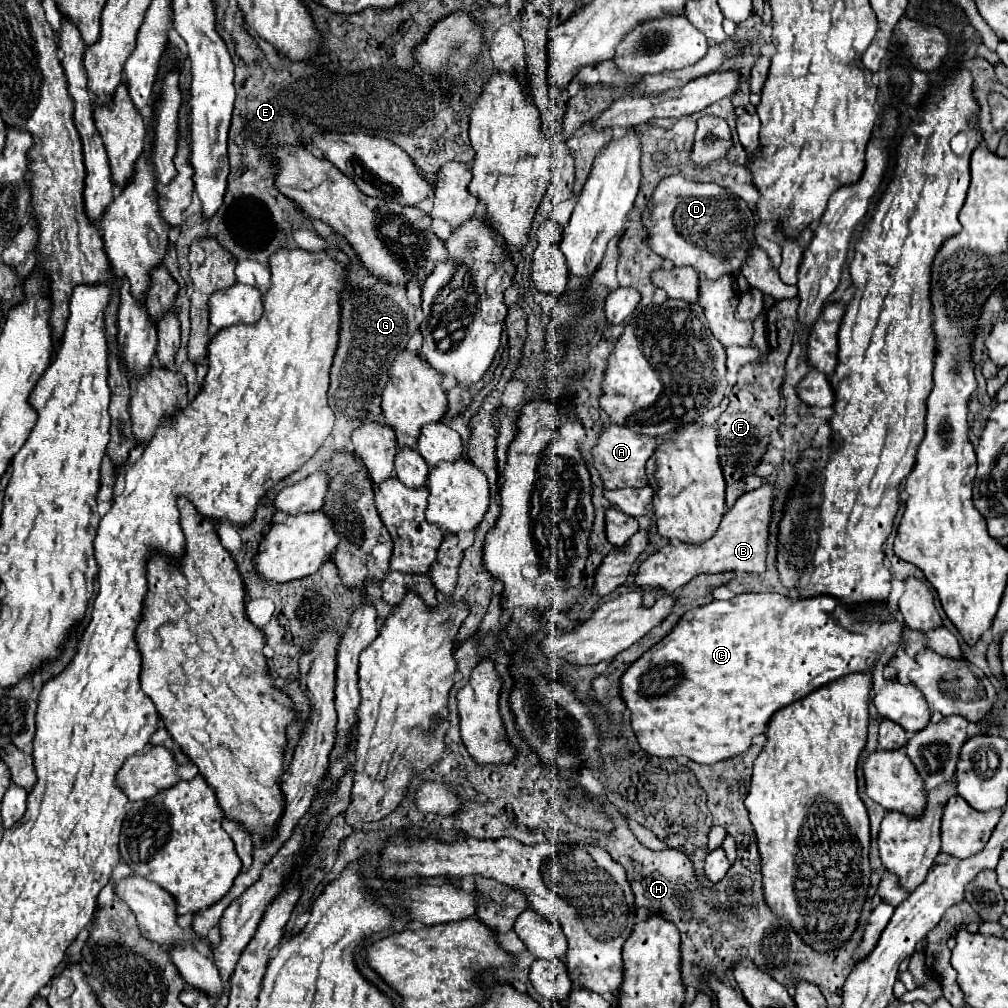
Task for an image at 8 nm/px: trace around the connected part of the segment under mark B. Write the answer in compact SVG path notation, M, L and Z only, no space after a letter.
M760 486L752 492L742 494L732 508L726 510L720 526L712 538L698 546L686 546L682 542L668 544L648 556L636 570L634 586L642 590L642 604L652 606L656 592L664 590L674 594L678 588L688 584L698 574L720 574L720 572L748 572L760 574L766 570L766 542L768 542L768 520L772 508L772 486Z

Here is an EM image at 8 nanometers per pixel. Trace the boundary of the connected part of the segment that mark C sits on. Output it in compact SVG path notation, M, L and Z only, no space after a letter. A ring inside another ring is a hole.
M738 594L730 600L712 600L710 604L702 606L702 608L694 608L694 610L688 610L680 620L678 624L674 626L674 630L662 638L662 642L654 644L648 654L642 654L642 658L634 660L630 664L630 668L626 670L626 674L620 678L620 694L622 694L622 700L626 704L626 708L630 710L630 720L632 720L632 730L642 746L642 750L646 750L648 754L652 756L670 756L670 758L678 758L678 756L686 756L688 760L692 762L698 762L698 764L714 764L714 762L720 762L720 760L726 760L726 758L732 758L736 754L742 754L744 750L750 748L752 744L752 738L756 734L764 734L766 732L766 724L768 720L772 718L772 714L800 698L804 698L806 694L810 694L812 690L824 686L826 682L830 680L836 680L836 678L842 678L842 676L848 676L852 672L866 672L866 668L872 672L874 676L874 704L878 708L878 712L900 724L906 732L910 734L916 734L920 732L922 728L928 726L930 722L930 708L922 696L922 692L914 686L914 684L900 684L898 680L884 680L882 676L882 670L884 670L884 664L896 656L896 650L900 646L900 640L902 640L902 624L894 620L894 612L888 610L886 602L882 604L868 604L868 606L858 606L858 608L846 608L844 604L840 604L836 598L830 598L830 596L816 596L816 598L806 598L806 600L792 600L792 598L786 598L786 596L780 596L780 594ZM882 638L888 638L888 646L886 650L882 650Z

